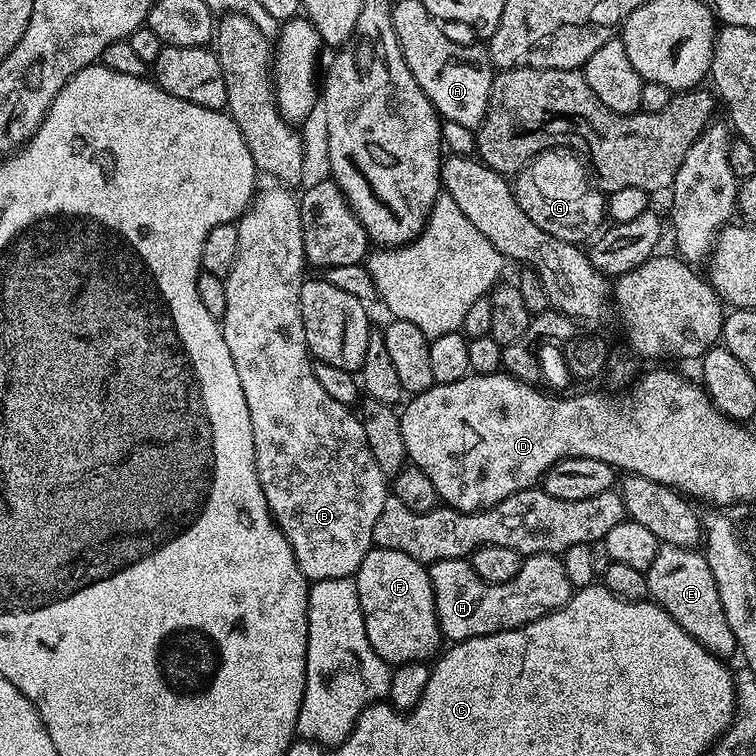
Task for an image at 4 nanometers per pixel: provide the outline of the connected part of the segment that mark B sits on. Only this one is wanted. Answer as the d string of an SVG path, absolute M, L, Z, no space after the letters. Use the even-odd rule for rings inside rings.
M272 186L276 188L261 187L253 196L251 204L248 209L244 211L243 216L240 217L236 224L238 230L238 258L234 258L234 270L230 270L230 274L224 280L226 286L226 310L222 317L222 327L224 329L224 337L226 338L226 346L230 346L230 358L234 358L234 370L238 370L238 382L242 382L242 394L246 398L246 410L250 410L250 426L254 430L254 450L256 451L256 469L258 470L258 482L262 486L262 494L266 494L266 502L268 509L272 512L272 519L275 520L276 525L282 530L282 534L290 542L290 546L294 550L294 558L300 567L300 573L303 574L305 580L315 582L318 580L325 580L326 578L346 578L347 576L355 577L358 566L362 566L362 558L366 558L366 554L372 549L372 531L374 530L374 522L378 522L378 514L382 514L382 506L390 498L390 484L389 481L382 474L382 470L378 470L378 462L374 462L374 454L370 454L370 446L366 442L366 430L362 423L361 417L349 405L342 402L334 402L334 398L330 398L330 394L326 394L326 390L322 390L318 378L314 378L314 370L312 369L314 360L308 350L308 343L306 342L306 330L302 326L302 310L300 309L300 291L306 279L306 261L304 259L304 243L302 242L302 218L300 217L300 206L295 195L291 196L289 189L284 186Z

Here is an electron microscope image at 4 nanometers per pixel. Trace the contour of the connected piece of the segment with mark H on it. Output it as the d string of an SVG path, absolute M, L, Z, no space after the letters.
M534 554L521 559L520 569L510 582L487 584L474 574L471 563L463 560L439 560L427 565L430 586L434 590L436 617L445 641L459 642L472 636L498 634L514 630L566 606L573 587L566 578L566 566L559 555Z

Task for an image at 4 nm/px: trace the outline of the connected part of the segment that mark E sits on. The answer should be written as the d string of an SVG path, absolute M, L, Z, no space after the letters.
M663 545L658 554L654 554L654 562L650 562L646 575L649 597L666 609L670 618L674 618L690 638L721 658L728 658L731 652L737 651L730 622L726 622L726 610L722 610L722 598L718 598L718 586L714 586L714 574L703 551Z

